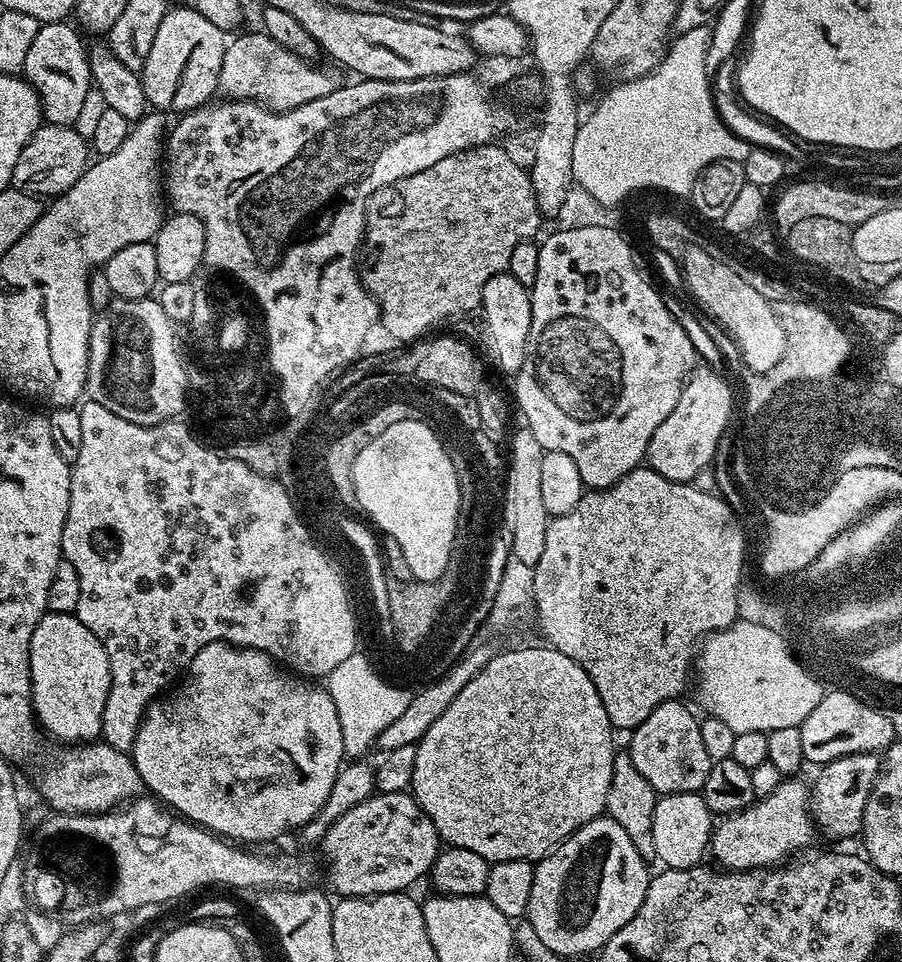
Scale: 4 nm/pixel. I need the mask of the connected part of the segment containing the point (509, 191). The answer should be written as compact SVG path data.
M496 142L480 144L477 148L467 148L452 156L442 158L442 162L434 162L434 166L430 166L418 174L410 174L390 186L382 186L382 190L375 192L368 200L366 251L362 256L362 283L379 304L380 320L388 327L388 332L394 339L415 341L427 333L424 332L427 328L432 328L435 324L450 319L451 316L477 311L480 308L482 286L486 286L486 282L490 282L490 278L494 278L500 272L507 272L510 254L514 254L514 246L518 246L524 240L532 240L535 232L539 230L542 213L536 201L529 169L525 165L523 168L506 149L499 148L498 144Z

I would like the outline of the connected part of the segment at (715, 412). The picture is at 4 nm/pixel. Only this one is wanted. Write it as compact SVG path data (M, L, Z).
M709 366L693 368L674 410L670 410L670 418L666 418L666 422L654 430L646 464L662 474L662 478L686 484L695 481L698 470L713 463L712 459L720 448L720 439L732 420L732 388L720 374Z

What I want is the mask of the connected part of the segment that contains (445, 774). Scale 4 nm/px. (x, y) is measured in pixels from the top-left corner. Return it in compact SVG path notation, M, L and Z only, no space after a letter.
M523 646L491 658L482 670L478 670L478 674L474 674L474 678L470 678L470 682L466 682L466 686L462 686L462 690L458 690L458 698L454 698L454 702L442 710L434 726L426 730L416 745L414 778L410 791L416 797L418 806L422 806L430 822L434 822L434 830L438 830L445 845L474 850L474 854L482 854L482 858L492 864L507 860L541 860L566 837L573 836L579 828L586 826L586 822L605 815L606 794L610 794L610 778L618 748L612 745L614 729L606 714L606 706L602 706L602 698L598 698L598 690L594 690L590 674L586 674L586 670L582 670L574 658L566 658L566 654L547 646L539 647Z

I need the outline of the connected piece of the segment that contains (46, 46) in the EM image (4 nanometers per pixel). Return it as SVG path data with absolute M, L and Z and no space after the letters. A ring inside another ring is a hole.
M62 20L41 24L26 53L22 76L40 99L40 111L47 123L75 125L75 120L83 114L84 107L88 104L88 91L93 91L88 48L79 34L81 35L71 23Z

